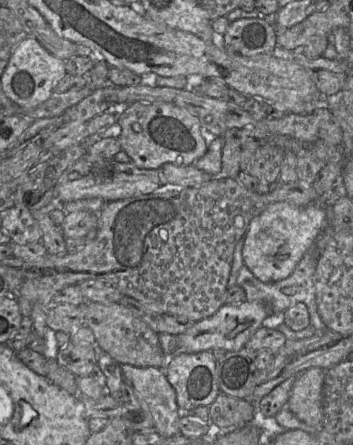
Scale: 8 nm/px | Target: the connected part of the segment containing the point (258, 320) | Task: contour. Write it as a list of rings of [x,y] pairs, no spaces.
[[[243,302],[239,305],[223,305],[210,317],[194,323],[184,333],[176,336],[177,346],[174,355],[194,354],[214,349],[227,352],[243,349],[253,334],[262,326],[263,321],[271,316],[263,302]]]

